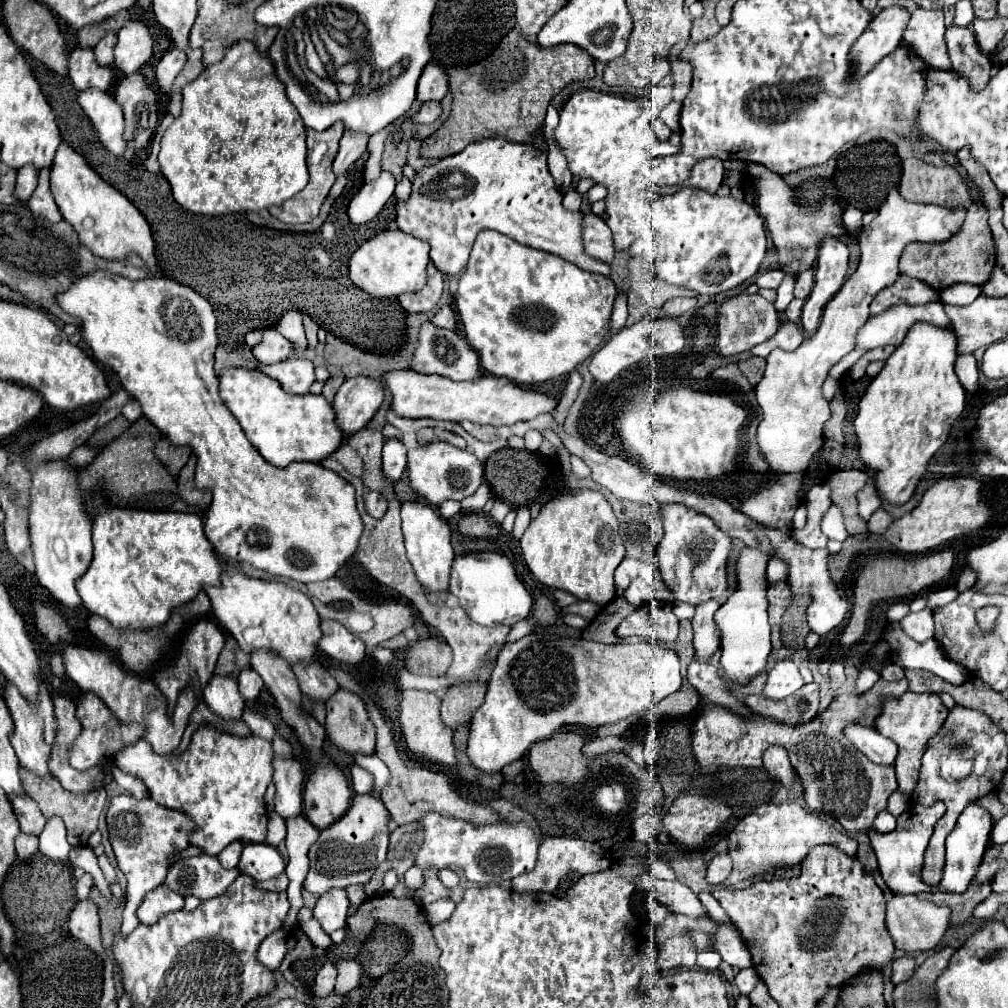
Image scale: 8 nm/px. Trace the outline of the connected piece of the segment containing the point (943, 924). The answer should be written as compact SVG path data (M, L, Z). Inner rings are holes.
M915 894L893 896L887 902L887 928L895 942L895 948L903 952L935 948L943 938L945 930L949 928L949 916L951 916L951 910L945 904L933 904Z

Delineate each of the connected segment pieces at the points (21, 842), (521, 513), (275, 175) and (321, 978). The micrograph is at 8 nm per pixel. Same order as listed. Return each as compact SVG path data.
M19 832L17 838L15 838L15 850L17 850L17 856L19 858L29 858L37 852L37 842L39 838L35 834L25 834L25 832Z
M521 506L519 510L517 510L517 520L515 520L515 528L513 528L513 538L515 540L519 540L521 536L523 536L523 532L525 532L525 528L529 526L529 506Z
M237 42L237 46L231 46L227 50L227 54L221 62L217 62L213 66L207 66L205 72L199 78L195 78L193 82L189 82L185 86L185 90L183 90L183 112L167 128L167 132L161 140L161 152L159 152L161 172L173 188L173 198L183 208L187 208L191 212L197 212L197 214L205 214L205 216L217 216L217 214L237 212L237 210L263 210L263 208L269 208L269 206L283 204L285 200L289 200L291 196L301 192L305 188L305 184L309 182L305 158L307 158L305 126L301 122L301 116L297 114L297 110L293 110L293 104L289 102L289 98L285 98L285 86L281 86L281 82L277 82L277 78L273 78L273 64L269 62L269 58L265 58L263 54L257 54L257 50L253 50L251 42Z
M325 960L313 980L313 984L309 986L309 992L313 996L329 996L333 990L335 990L335 976L337 976L337 970L335 970L335 964L331 960Z

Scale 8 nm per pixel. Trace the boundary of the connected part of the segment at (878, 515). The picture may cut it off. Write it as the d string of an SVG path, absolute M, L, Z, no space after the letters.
M879 508L879 510L871 516L871 520L869 520L869 532L873 532L873 534L883 534L883 532L887 530L885 522L891 522L891 516L889 516L883 508Z

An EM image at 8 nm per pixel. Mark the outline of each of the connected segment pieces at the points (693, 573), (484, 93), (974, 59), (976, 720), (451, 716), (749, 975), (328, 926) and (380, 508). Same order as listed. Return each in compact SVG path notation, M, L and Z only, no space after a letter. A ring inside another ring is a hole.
M661 504L665 534L657 548L659 568L667 588L677 602L689 602L697 606L701 600L719 598L727 590L727 556L731 554L731 540L723 534L713 520L689 510L681 504Z
M511 30L489 58L469 68L451 68L449 84L453 92L453 110L445 124L421 144L425 158L445 158L461 152L467 144L485 138L505 138L531 144L533 134L543 126L549 102L571 82L595 76L593 58L575 44L543 48L527 42L517 30Z
M949 26L945 40L951 58L951 70L961 78L967 78L973 92L983 90L991 78L989 58L979 50L971 30Z
M961 706L953 708L953 710L949 712L949 716L951 716L951 726L945 724L943 730L941 730L941 734L937 734L937 738L933 738L933 740L929 742L929 746L927 746L927 750L925 750L925 754L923 754L923 760L921 760L921 762L923 762L923 766L921 766L921 778L919 778L917 790L915 790L915 794L913 794L913 800L915 800L917 804L933 806L935 802L941 800L941 802L945 802L945 806L947 806L947 812L945 812L945 816L937 822L935 834L933 834L933 838L931 838L931 842L929 842L927 852L925 852L925 860L923 860L923 880L925 880L925 884L939 884L939 880L941 880L941 876L943 876L943 866L945 866L945 838L947 838L947 834L953 830L955 820L957 820L957 816L961 814L961 810L963 810L969 802L973 802L973 800L977 800L977 798L981 798L981 796L985 796L985 794L989 794L989 792L995 792L995 790L999 788L999 784L1001 784L1001 778L1003 778L1005 770L1007 770L1007 744L1005 744L1005 734L1003 734L1001 730L997 730L997 726L993 726L993 722L989 722L989 718L985 718L983 714L977 714L975 710L961 708Z
M469 682L461 686L451 686L441 704L441 718L445 726L457 728L469 722L475 710L483 704L483 696L487 690L487 682Z
M753 966L751 968L743 968L743 970L739 970L735 974L735 984L739 986L743 996L747 996L757 982L759 982L759 974L757 974L757 970Z
M329 890L327 894L323 894L317 900L313 914L321 922L321 926L327 934L335 932L339 928L345 928L347 926L347 914L349 914L347 890Z
M369 490L365 492L365 510L373 516L373 518L381 518L387 510L387 498L381 494L381 492L375 492L375 490Z

